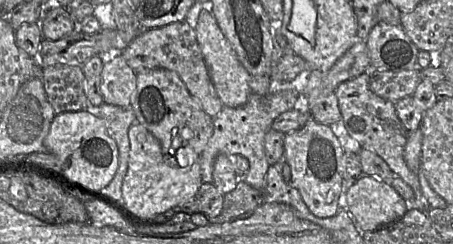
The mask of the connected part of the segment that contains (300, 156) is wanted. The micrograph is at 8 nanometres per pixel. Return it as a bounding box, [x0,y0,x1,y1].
[283,119,346,218]

